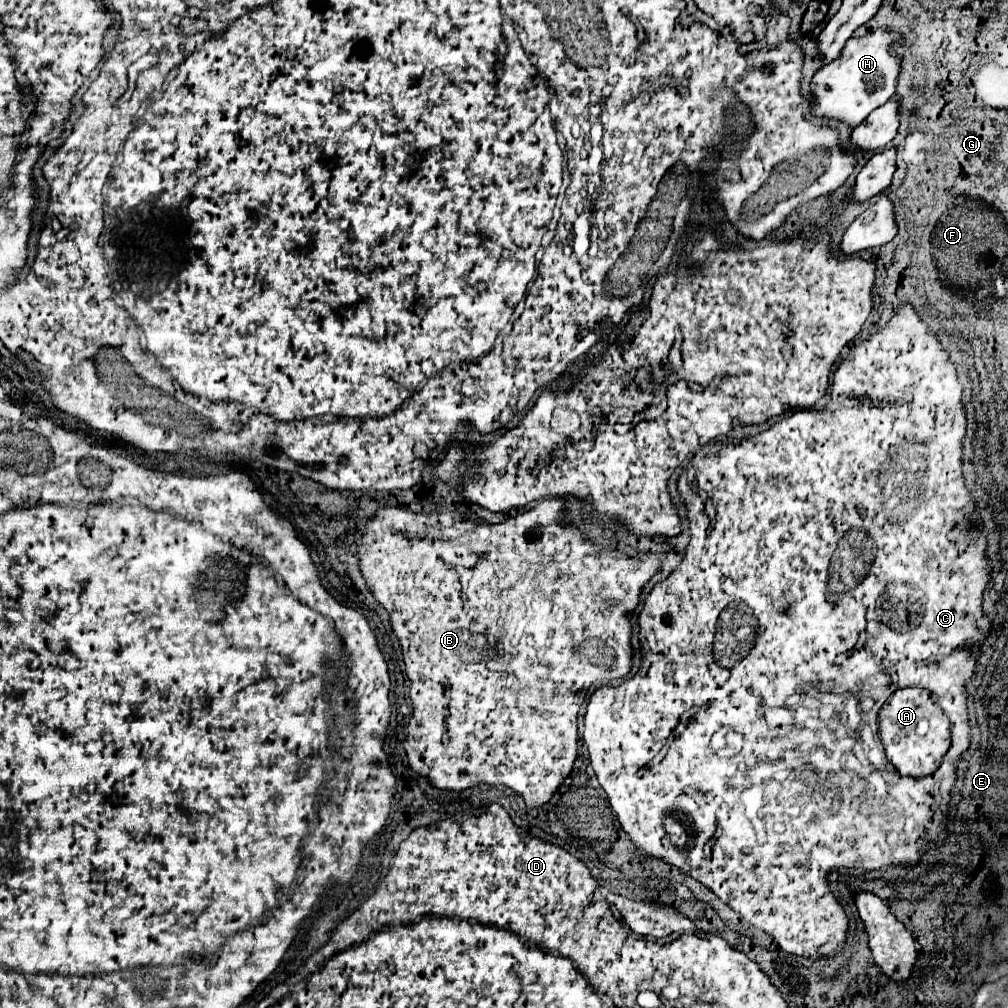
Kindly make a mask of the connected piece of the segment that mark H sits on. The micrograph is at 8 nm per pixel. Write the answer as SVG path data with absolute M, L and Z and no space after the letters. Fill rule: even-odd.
M876 28L860 38L850 38L842 48L838 60L824 64L812 78L812 112L820 118L834 118L848 126L858 126L864 118L888 102L896 94L896 82L900 76L902 54L894 46L904 44L904 34L888 28Z

